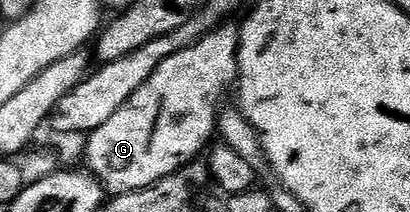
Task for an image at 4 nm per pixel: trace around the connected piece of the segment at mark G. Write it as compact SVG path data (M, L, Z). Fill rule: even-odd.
M230 21L224 23L222 27L216 27L211 33L207 33L207 37L203 37L195 45L191 45L187 49L183 49L179 53L175 53L171 57L167 57L167 61L163 61L163 65L159 65L159 69L155 69L155 73L151 73L151 77L147 77L147 81L143 81L143 85L139 85L139 89L135 89L135 93L131 93L131 97L119 109L119 113L114 113L110 119L103 125L99 125L99 129L89 132L85 143L85 163L89 174L94 175L100 181L102 187L110 196L122 195L123 193L131 193L139 189L147 189L147 185L155 185L155 181L163 181L163 177L174 175L176 171L180 171L183 167L188 167L190 163L198 158L197 155L201 150L204 152L210 146L209 138L215 135L217 131L218 114L222 110L223 103L221 98L229 91L229 86L238 82L237 73L237 54L241 48L241 29L236 22Z

